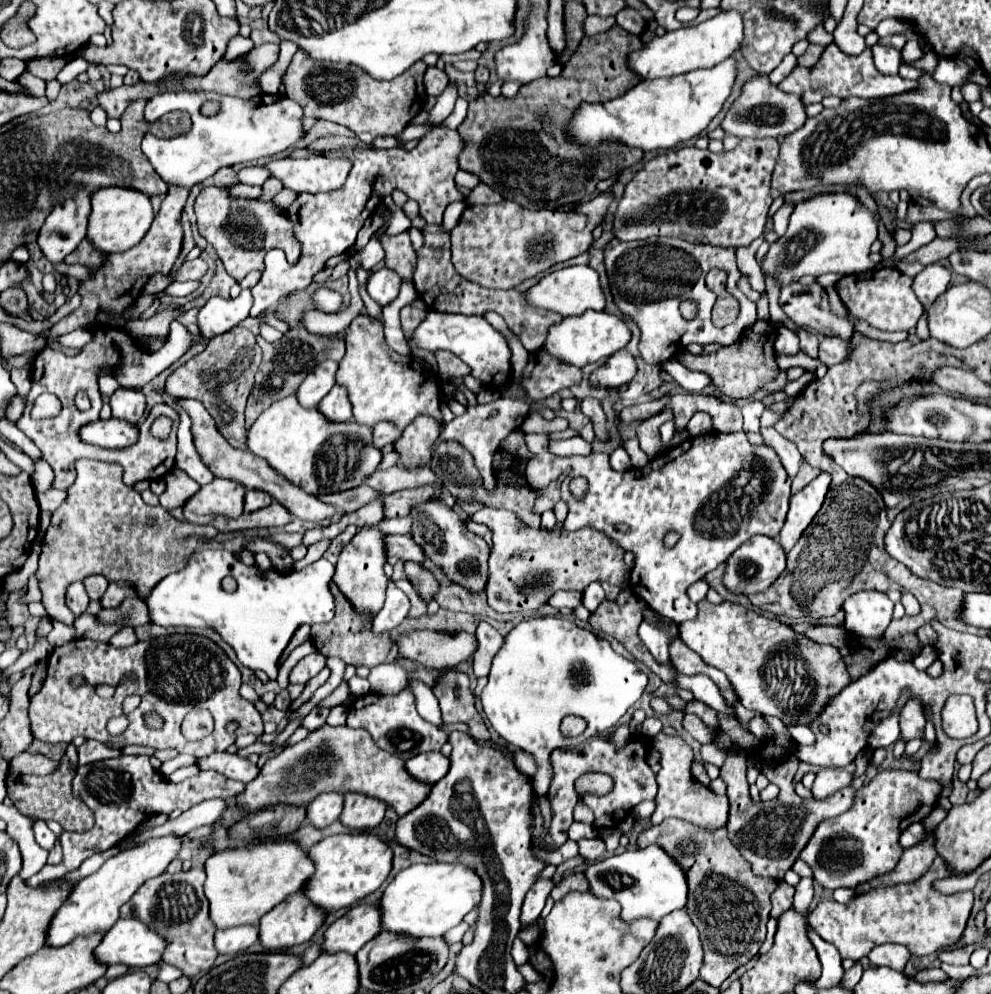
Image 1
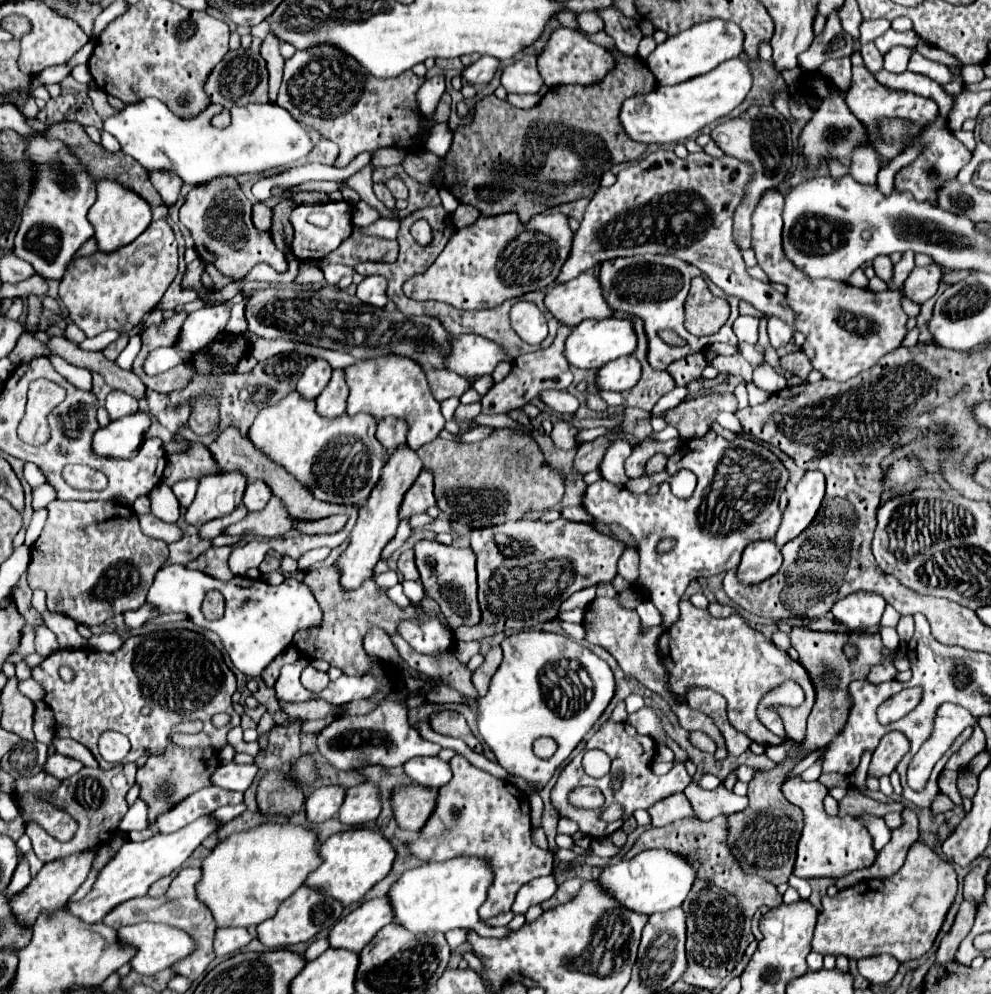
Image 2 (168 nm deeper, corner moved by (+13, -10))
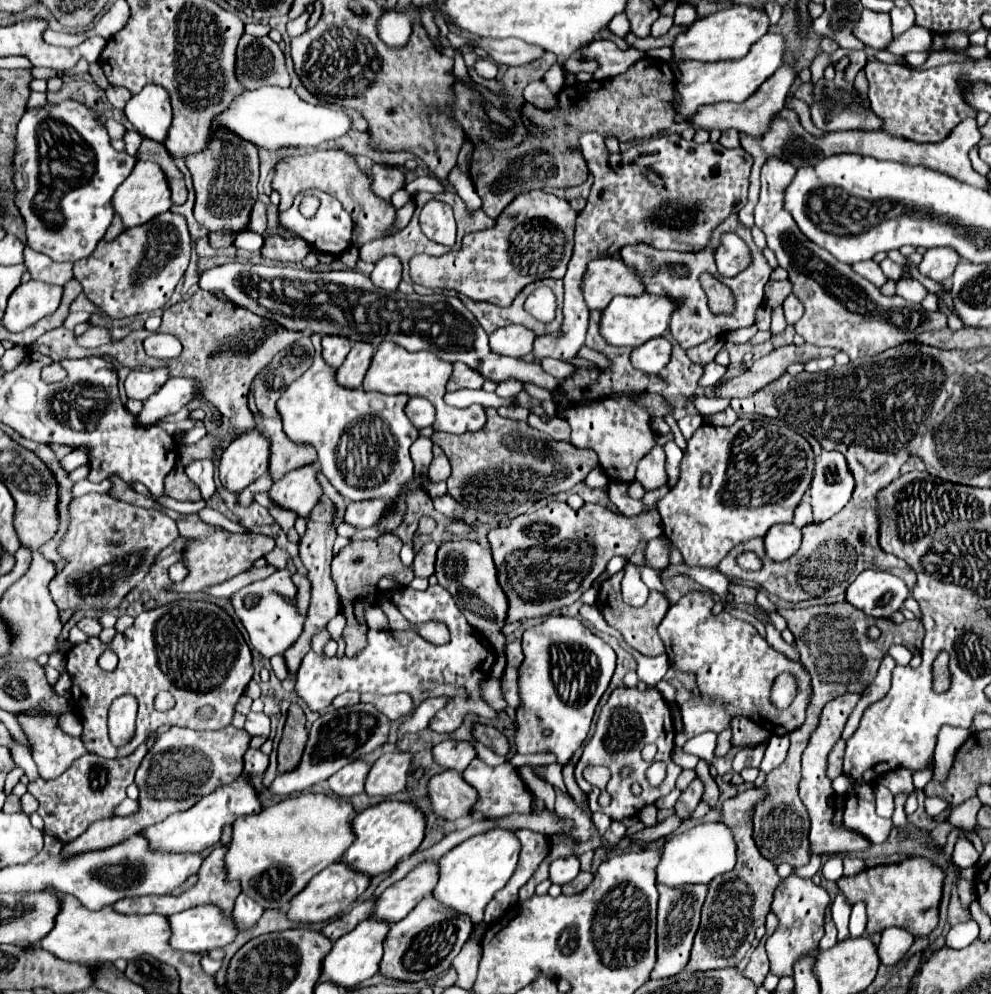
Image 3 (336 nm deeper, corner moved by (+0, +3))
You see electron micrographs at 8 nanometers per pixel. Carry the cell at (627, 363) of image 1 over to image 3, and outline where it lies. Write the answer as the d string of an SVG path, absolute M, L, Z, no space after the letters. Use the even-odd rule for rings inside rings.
M655 337L645 341L641 347L635 347L631 353L631 361L637 369L645 373L659 373L671 361L671 341L665 337Z

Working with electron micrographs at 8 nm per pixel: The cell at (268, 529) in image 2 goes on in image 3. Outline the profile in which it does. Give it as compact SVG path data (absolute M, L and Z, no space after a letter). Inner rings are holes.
M319 461L285 473L273 483L271 497L275 497L275 501L279 501L285 509L295 511L299 517L307 517L323 497L323 487L317 481L317 473Z

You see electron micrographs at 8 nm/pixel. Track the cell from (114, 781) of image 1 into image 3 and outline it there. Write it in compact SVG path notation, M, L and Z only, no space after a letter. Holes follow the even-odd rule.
M147 743L139 745L131 755L121 759L105 759L95 757L93 753L85 753L73 761L73 765L61 777L51 781L43 781L39 777L37 781L29 783L29 793L39 801L37 813L43 817L45 829L55 833L63 843L69 843L85 833L91 823L113 817L113 809L127 797L125 789L133 783L135 771L145 753Z

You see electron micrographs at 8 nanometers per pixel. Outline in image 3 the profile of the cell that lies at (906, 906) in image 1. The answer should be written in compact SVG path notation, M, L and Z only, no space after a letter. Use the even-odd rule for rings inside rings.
M913 855L911 859L897 865L879 865L865 869L853 877L841 877L837 881L839 889L851 903L867 903L867 931L881 933L887 927L903 927L913 935L929 935L937 927L937 909L943 889L943 871Z

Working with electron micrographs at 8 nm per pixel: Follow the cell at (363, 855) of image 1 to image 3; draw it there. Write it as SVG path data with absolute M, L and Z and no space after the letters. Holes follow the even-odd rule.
M385 799L373 807L367 807L365 811L357 813L353 819L353 831L357 839L353 845L345 851L341 857L341 863L353 867L359 873L367 875L379 875L389 869L393 869L403 857L415 853L425 837L427 817L425 813L413 803L413 801L393 801Z

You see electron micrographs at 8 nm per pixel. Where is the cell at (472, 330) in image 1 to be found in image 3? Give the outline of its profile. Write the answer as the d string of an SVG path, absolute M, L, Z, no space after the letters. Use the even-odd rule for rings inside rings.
M509 325L489 335L491 349L507 357L523 357L533 351L535 333L523 325Z

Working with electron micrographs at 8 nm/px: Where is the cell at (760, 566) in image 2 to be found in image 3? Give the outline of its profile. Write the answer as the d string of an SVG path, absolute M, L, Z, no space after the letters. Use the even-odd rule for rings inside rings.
M793 523L773 525L765 535L765 549L773 561L785 561L797 553L801 545L801 529Z

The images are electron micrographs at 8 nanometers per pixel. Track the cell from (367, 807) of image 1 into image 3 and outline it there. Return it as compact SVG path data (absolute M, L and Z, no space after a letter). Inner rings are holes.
M395 751L381 755L365 781L365 793L377 795L377 797L389 797L405 789L407 775L411 773L413 753L409 751Z

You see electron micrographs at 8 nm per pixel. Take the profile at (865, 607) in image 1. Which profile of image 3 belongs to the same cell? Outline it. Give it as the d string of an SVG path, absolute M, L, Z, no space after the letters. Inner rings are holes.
M863 571L847 589L847 601L871 617L891 617L909 595L905 581L887 571Z

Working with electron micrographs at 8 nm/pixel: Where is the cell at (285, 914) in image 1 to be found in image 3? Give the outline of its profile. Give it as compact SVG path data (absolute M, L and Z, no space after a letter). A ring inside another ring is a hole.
M333 863L327 869L323 869L317 877L313 877L313 881L309 881L309 885L299 895L293 897L287 917L299 923L329 921L341 915L353 901L357 901L367 887L369 887L369 875L357 873L351 867L347 869L345 863Z

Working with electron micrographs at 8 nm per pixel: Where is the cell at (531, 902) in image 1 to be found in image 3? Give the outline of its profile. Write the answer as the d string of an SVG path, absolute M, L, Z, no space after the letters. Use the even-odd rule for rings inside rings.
M569 855L569 857L559 857L551 863L549 867L549 879L557 885L565 885L569 881L573 881L579 873L579 859L577 855Z

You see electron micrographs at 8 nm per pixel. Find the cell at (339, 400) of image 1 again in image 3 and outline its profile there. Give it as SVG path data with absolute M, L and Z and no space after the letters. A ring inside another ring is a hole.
M355 343L345 357L343 365L337 369L337 381L339 385L347 389L357 389L363 383L363 377L369 369L369 363L373 359L373 347L369 343Z

